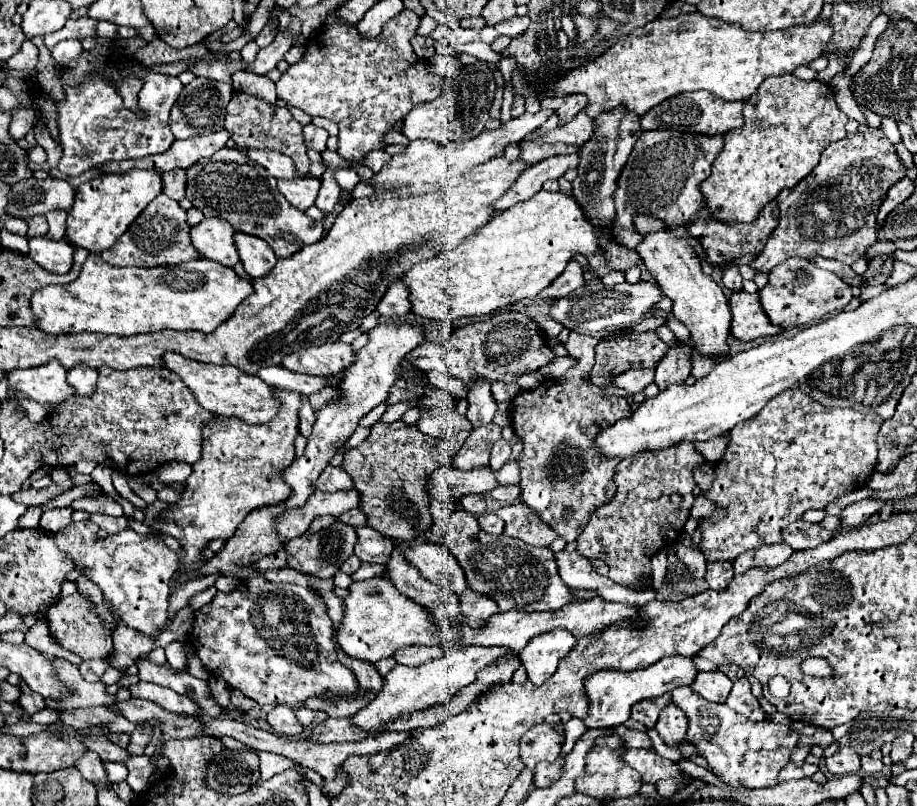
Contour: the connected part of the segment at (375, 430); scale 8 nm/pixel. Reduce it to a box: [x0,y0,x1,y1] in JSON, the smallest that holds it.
[341,421,468,539]

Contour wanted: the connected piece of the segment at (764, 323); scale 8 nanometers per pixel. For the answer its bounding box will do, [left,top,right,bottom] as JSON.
[728,291,784,341]

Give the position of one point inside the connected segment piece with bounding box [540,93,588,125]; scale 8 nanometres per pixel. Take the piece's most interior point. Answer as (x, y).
(566, 107)

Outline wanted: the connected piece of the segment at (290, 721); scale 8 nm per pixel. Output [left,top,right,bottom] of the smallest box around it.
[266,705,304,735]

